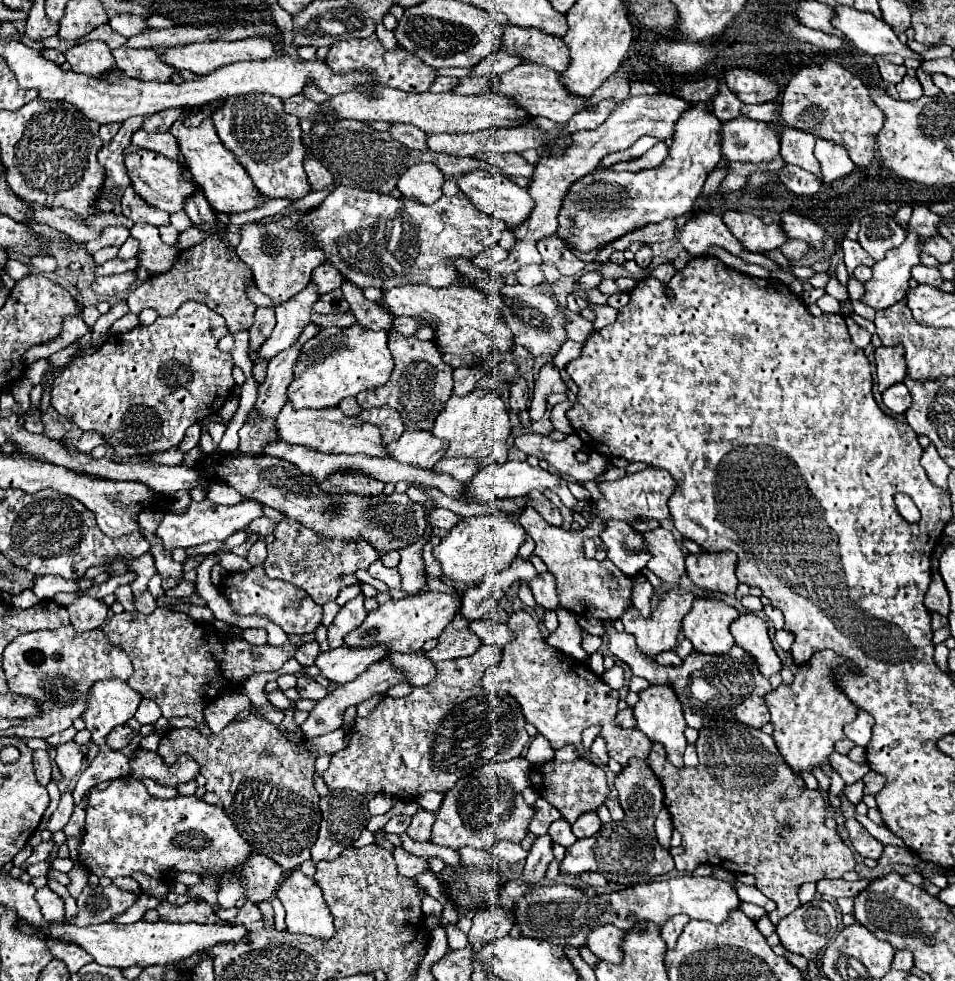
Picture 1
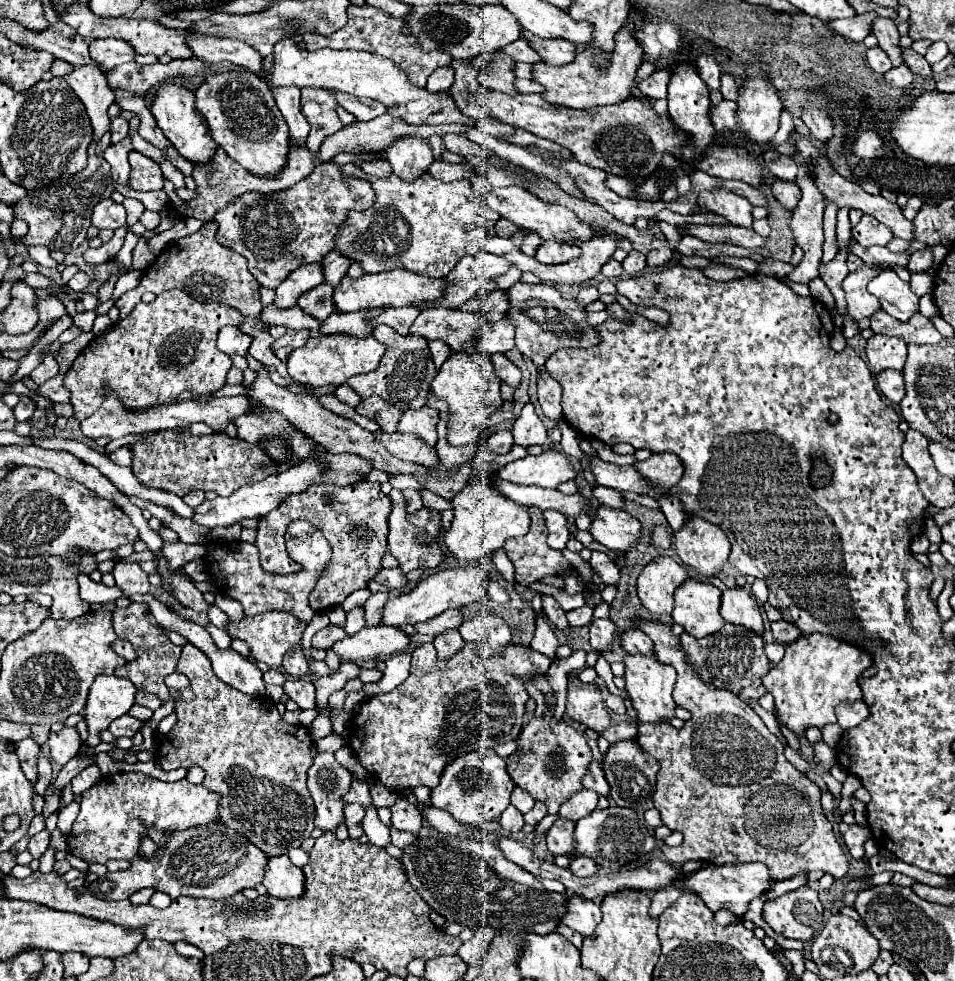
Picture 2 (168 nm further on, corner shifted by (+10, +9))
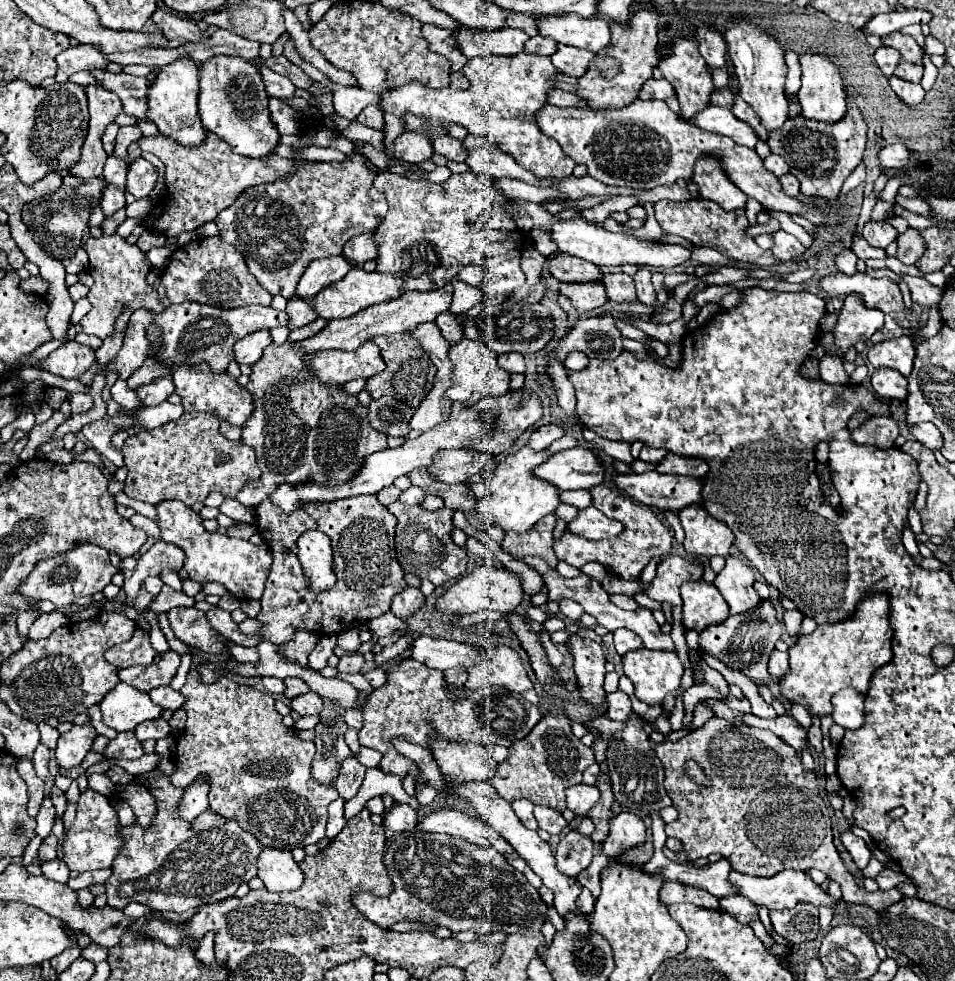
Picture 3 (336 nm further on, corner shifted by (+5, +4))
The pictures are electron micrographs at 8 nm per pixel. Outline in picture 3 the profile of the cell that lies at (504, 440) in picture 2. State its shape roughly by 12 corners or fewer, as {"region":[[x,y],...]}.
{"region":[[559,424],[535,428],[525,444],[543,450],[563,436]]}

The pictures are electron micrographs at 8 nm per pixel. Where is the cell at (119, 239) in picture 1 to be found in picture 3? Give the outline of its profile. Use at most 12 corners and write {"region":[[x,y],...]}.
{"region":[[109,184],[101,208],[109,218],[125,206],[125,194]]}

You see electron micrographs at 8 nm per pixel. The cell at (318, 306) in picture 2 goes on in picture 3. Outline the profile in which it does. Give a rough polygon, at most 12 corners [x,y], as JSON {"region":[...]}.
{"region":[[289,298],[289,330],[317,320],[311,302]]}

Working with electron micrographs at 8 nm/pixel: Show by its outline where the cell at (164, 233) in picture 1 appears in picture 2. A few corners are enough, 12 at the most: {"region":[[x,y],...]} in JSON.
{"region":[[144,211],[140,223],[152,231],[160,223],[156,211]]}

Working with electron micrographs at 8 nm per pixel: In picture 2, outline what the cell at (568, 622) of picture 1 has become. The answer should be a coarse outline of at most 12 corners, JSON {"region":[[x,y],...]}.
{"region":[[592,607],[568,611],[572,627],[584,627],[592,621]]}

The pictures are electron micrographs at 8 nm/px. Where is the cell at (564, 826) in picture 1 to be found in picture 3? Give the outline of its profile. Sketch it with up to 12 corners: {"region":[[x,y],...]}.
{"region":[[577,828],[555,850],[559,872],[575,878],[595,846]]}

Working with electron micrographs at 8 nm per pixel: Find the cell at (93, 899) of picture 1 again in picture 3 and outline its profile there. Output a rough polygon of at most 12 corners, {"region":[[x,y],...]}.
{"region":[[157,770],[147,830],[105,882],[107,904],[185,912],[257,876],[261,844],[207,810],[179,818]]}

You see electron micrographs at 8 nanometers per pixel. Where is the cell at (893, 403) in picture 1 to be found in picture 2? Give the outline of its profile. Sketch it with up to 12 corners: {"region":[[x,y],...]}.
{"region":[[886,369],[876,375],[882,395],[892,403],[904,397],[900,371]]}

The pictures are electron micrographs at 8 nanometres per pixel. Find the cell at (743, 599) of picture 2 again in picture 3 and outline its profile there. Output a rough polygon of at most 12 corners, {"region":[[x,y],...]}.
{"region":[[739,558],[727,564],[713,584],[743,614],[763,600],[753,590],[753,570]]}

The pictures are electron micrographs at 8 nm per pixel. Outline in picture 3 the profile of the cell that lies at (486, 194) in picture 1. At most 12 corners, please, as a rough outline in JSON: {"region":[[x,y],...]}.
{"region":[[541,204],[525,210],[559,252],[597,266],[673,268],[687,248],[613,234]]}

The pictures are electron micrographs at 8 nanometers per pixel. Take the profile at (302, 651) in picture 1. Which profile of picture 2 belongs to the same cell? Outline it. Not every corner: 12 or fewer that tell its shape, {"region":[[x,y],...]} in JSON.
{"region":[[292,649],[282,667],[292,677],[304,677],[308,663],[302,649]]}

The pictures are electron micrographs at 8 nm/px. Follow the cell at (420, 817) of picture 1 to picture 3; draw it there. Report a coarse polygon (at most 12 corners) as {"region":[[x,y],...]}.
{"region":[[399,804],[385,814],[385,828],[409,832],[419,816],[411,806]]}

